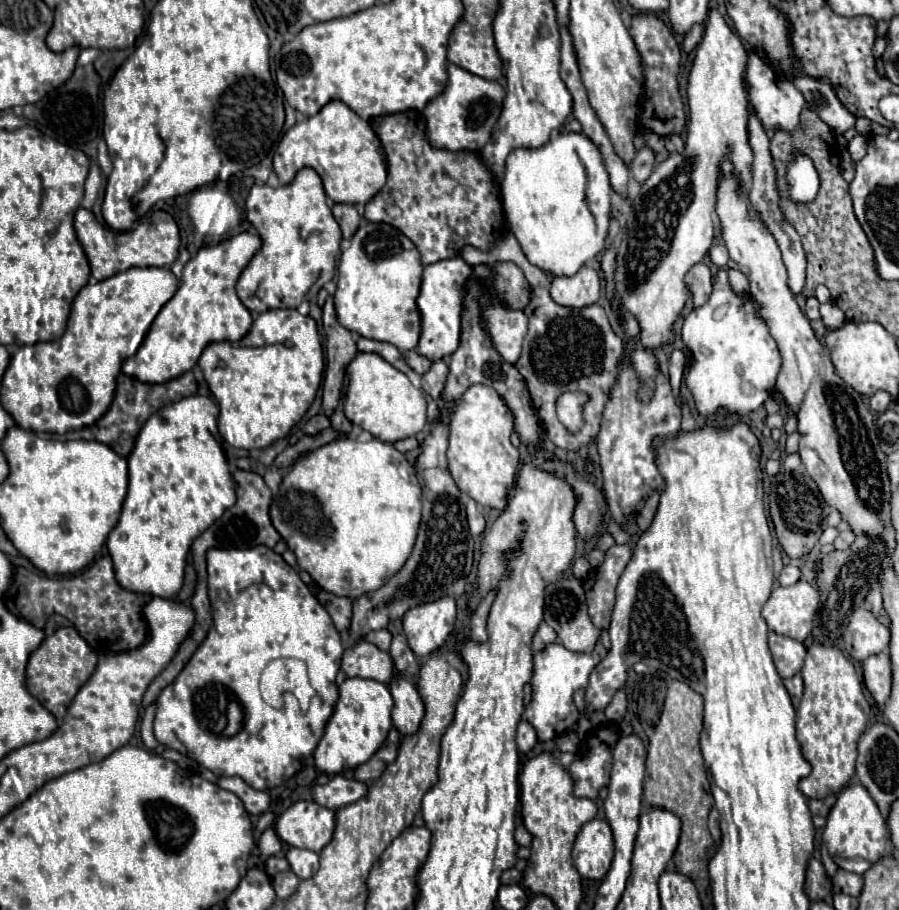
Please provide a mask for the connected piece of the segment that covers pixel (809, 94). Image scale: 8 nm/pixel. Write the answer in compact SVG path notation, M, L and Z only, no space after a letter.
M795 75L795 79L791 79L795 83L795 87L801 91L801 95L805 97L807 105L819 113L819 117L837 133L845 133L849 127L855 125L855 115L851 115L843 103L837 99L835 89L827 87L825 83L821 83L815 77L807 77L807 75Z

